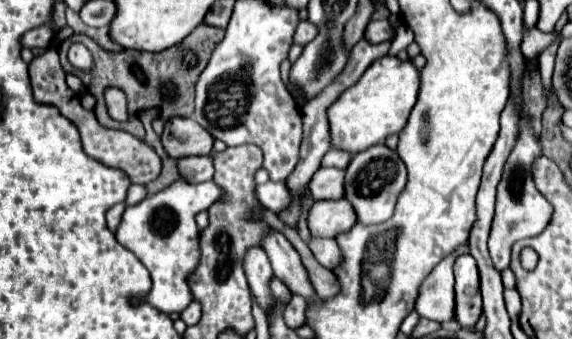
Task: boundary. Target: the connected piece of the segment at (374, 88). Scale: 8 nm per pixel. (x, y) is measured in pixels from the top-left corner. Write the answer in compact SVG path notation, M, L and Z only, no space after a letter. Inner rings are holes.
M396 56L378 58L362 78L350 86L336 104L328 110L332 146L350 152L352 156L366 150L368 146L380 144L390 134L398 134L416 104L420 90L420 70L412 60L400 60Z

